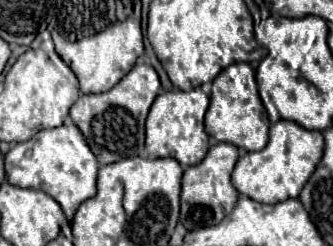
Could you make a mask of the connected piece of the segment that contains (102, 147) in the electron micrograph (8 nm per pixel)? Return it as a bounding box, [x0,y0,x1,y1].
[70,63,160,165]

